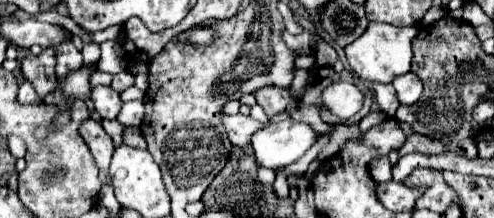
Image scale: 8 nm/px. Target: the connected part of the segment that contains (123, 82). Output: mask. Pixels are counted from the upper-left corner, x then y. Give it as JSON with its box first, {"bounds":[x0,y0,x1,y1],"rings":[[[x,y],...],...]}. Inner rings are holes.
{"bounds":[112,70,134,92],"rings":[[[122,70],[122,72],[118,72],[116,76],[114,76],[114,80],[112,80],[112,88],[116,90],[116,92],[124,92],[128,86],[132,86],[134,84],[134,76],[130,74],[130,72],[126,72],[126,70]]]}

